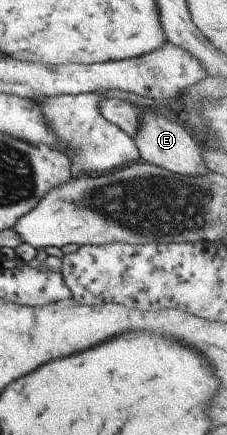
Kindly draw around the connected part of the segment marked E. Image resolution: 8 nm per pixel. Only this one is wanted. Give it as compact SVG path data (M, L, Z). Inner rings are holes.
M146 113L141 116L141 123L138 123L133 139L139 158L146 163L155 164L180 176L197 177L208 172L201 158L202 147L179 119L172 120L158 113Z

